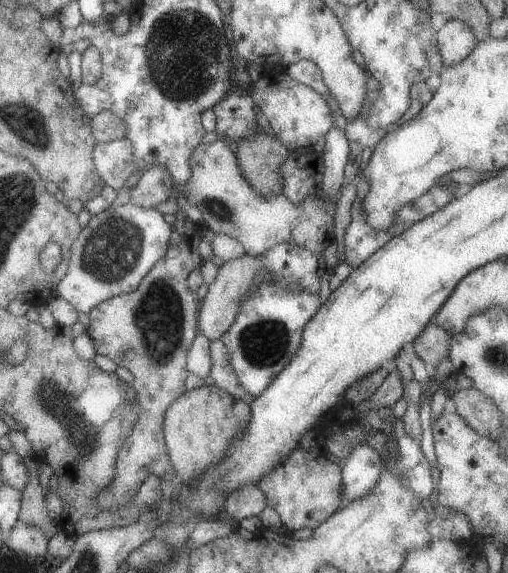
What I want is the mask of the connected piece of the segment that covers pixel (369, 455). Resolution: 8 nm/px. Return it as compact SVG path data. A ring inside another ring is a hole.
M357 445L351 451L351 455L342 463L340 471L343 504L353 499L361 499L377 485L382 464L379 453L367 445Z

